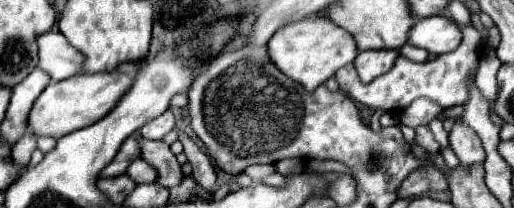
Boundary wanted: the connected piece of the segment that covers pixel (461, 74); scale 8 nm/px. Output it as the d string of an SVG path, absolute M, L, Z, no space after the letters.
M473 26L461 28L461 30L463 30L463 42L459 44L457 50L441 54L435 60L427 60L423 64L415 64L415 62L407 60L405 56L399 56L387 74L375 78L369 84L363 84L359 80L353 64L347 64L335 74L339 90L345 92L351 100L355 100L367 108L380 109L385 112L403 112L417 96L427 96L443 108L465 104L465 100L467 100L467 76L471 70L479 68L481 36Z

